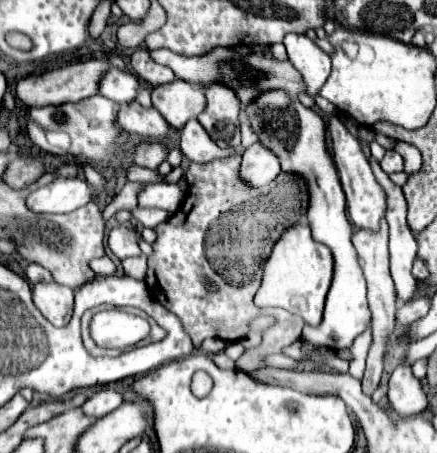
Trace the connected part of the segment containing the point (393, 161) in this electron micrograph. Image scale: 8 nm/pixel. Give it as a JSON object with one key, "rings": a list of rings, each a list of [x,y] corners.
{"rings":[[[386,150],[386,156],[384,156],[384,160],[380,162],[380,166],[382,166],[382,170],[384,170],[386,174],[402,172],[402,170],[404,170],[404,158],[402,158],[398,152],[394,152],[394,150]]]}

